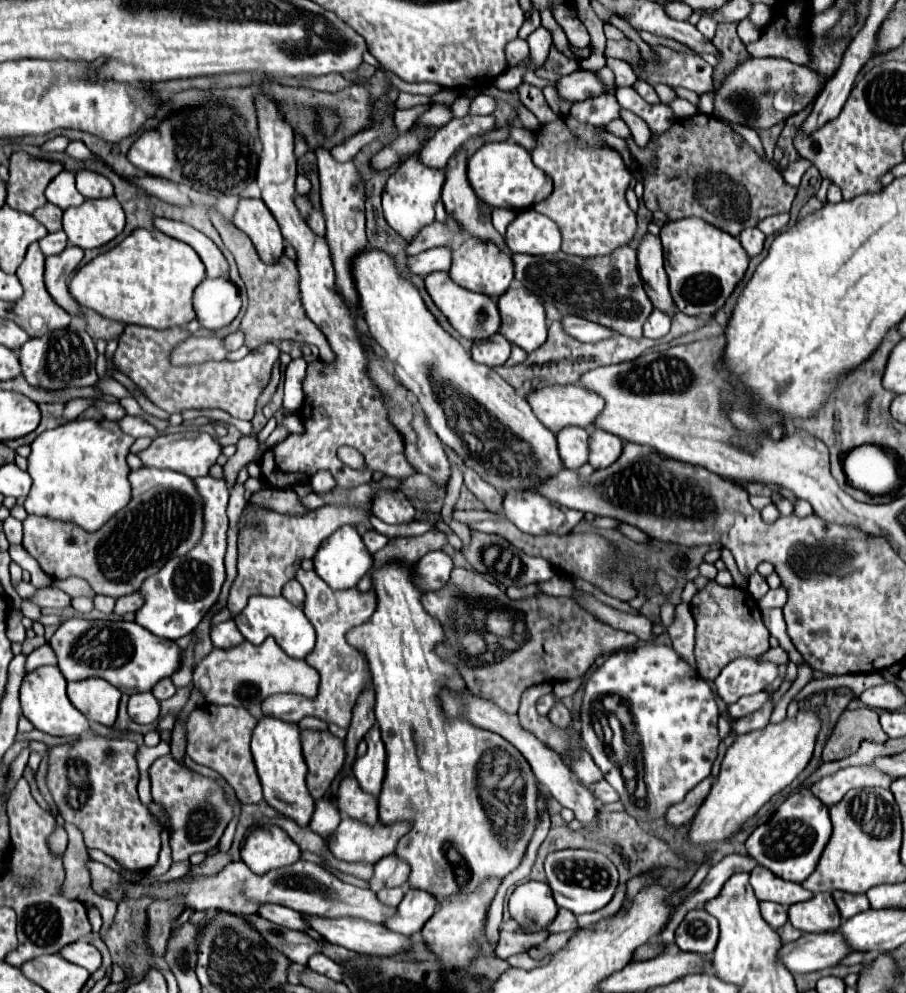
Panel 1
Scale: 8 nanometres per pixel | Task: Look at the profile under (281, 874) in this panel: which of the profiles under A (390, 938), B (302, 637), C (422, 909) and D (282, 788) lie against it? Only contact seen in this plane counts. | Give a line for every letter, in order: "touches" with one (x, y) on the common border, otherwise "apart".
A: touches (345, 916)
B: apart
C: touches (390, 916)
D: apart

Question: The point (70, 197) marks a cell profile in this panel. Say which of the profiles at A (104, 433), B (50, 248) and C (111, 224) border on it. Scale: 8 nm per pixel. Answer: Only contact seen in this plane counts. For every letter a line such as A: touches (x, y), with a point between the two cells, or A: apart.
A: apart
B: apart
C: touches (75, 206)

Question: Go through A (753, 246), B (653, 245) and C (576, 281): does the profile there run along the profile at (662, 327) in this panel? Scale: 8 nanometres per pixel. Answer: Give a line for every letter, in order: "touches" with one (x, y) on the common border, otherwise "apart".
A: apart
B: touches (663, 311)
C: touches (644, 322)

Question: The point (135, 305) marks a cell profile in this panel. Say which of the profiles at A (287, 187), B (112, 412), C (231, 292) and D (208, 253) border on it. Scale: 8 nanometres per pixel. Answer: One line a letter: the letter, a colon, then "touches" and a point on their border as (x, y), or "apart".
A: apart
B: apart
C: touches (192, 298)
D: touches (184, 243)

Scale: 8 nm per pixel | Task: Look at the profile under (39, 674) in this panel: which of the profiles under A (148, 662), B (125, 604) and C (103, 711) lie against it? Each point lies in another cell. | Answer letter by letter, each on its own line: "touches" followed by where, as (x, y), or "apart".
A: touches (61, 672)
B: apart
C: touches (74, 705)

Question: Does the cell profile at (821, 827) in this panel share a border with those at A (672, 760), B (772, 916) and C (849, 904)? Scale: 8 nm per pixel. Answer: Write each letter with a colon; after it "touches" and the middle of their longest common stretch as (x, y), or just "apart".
A: apart
B: apart
C: apart

